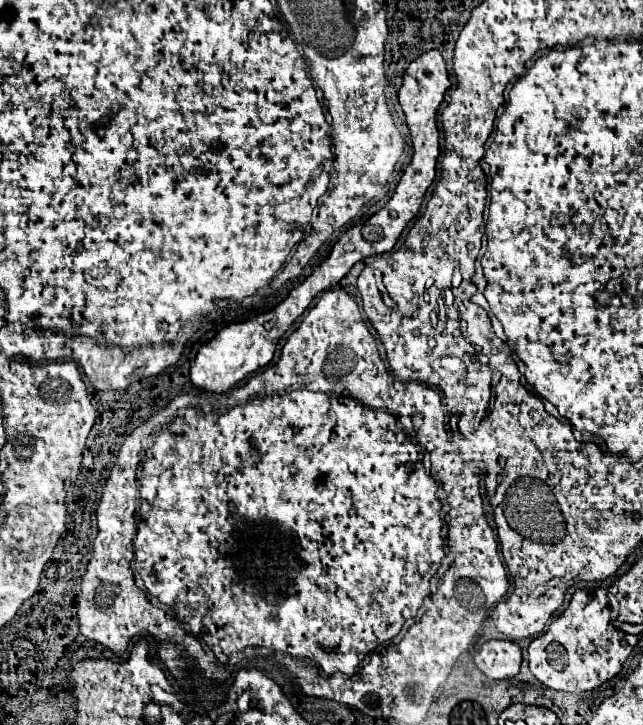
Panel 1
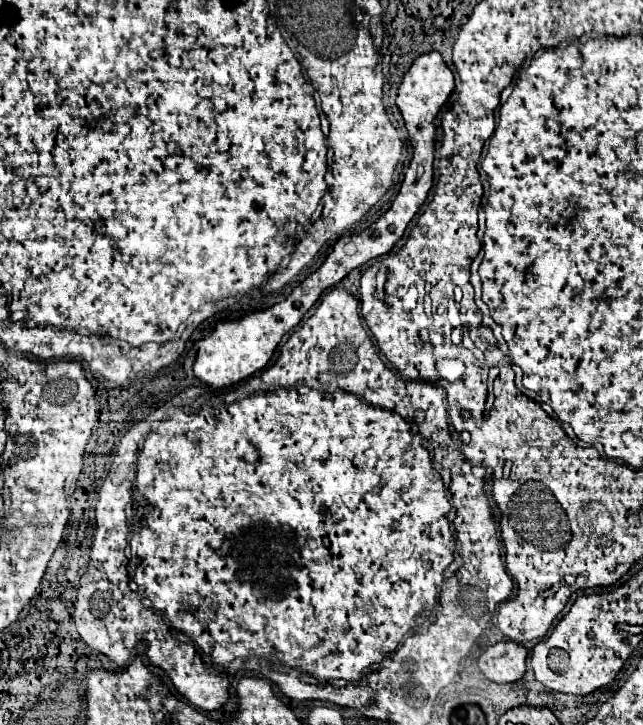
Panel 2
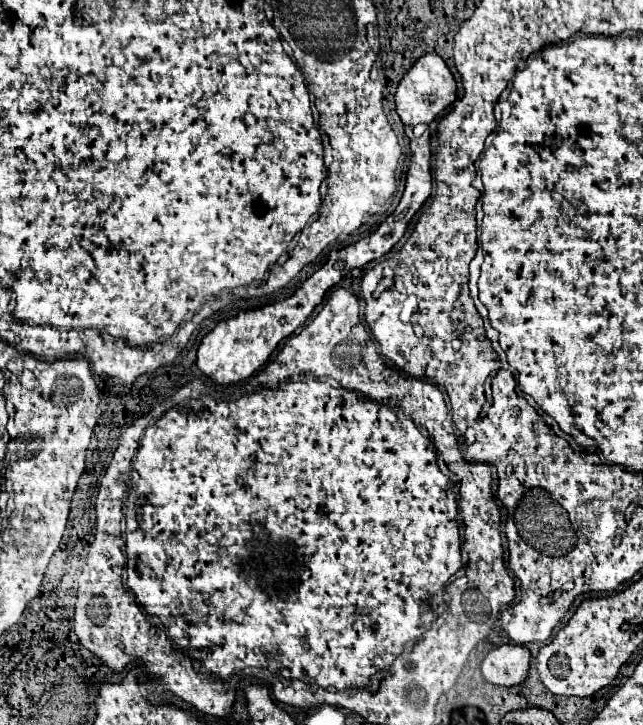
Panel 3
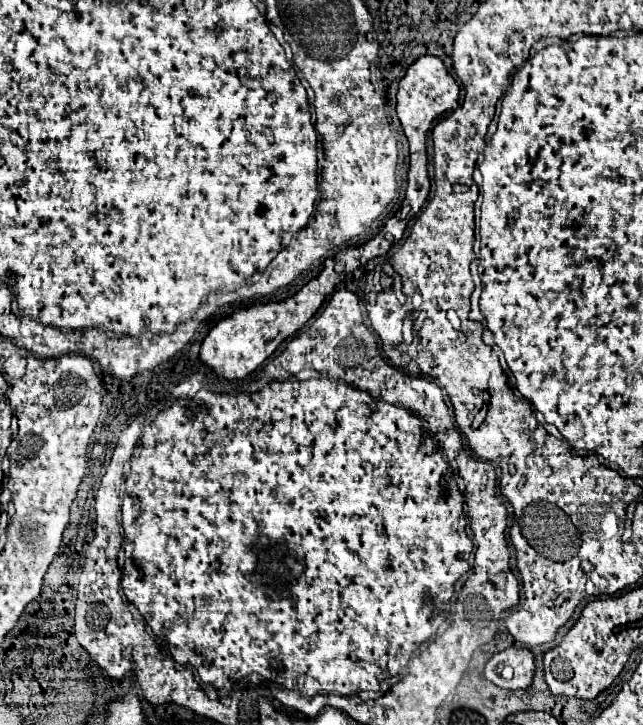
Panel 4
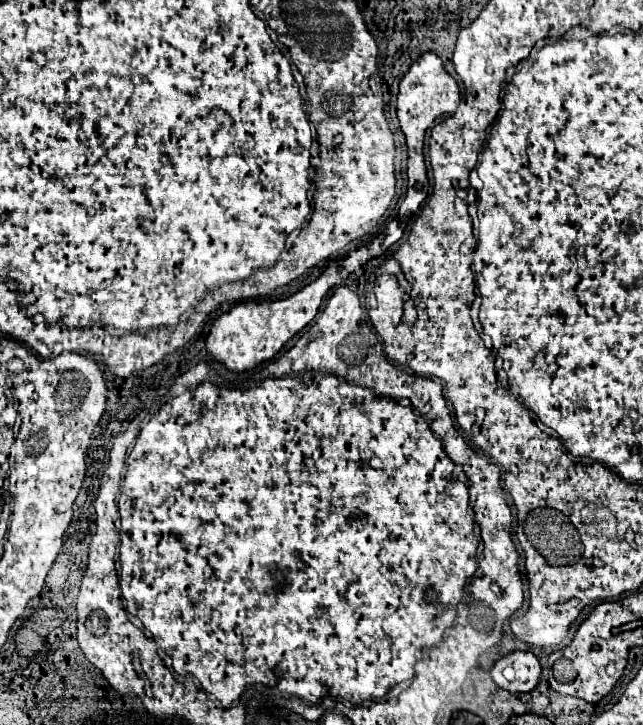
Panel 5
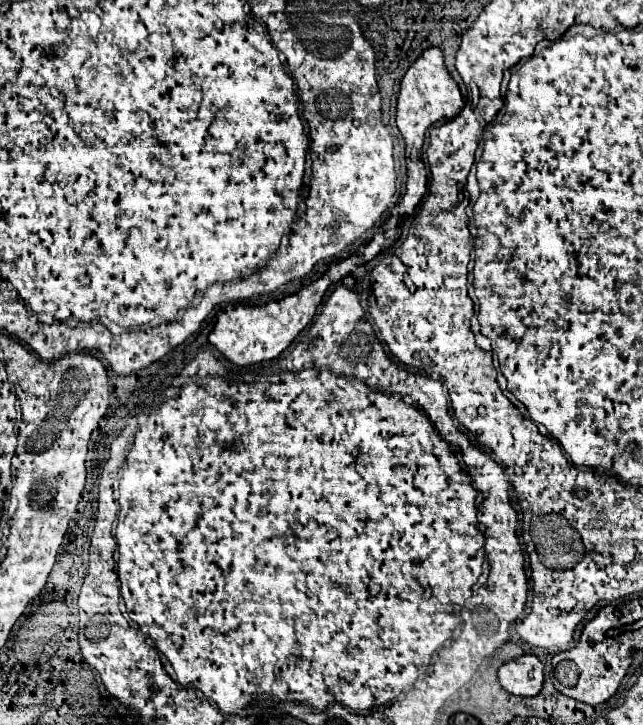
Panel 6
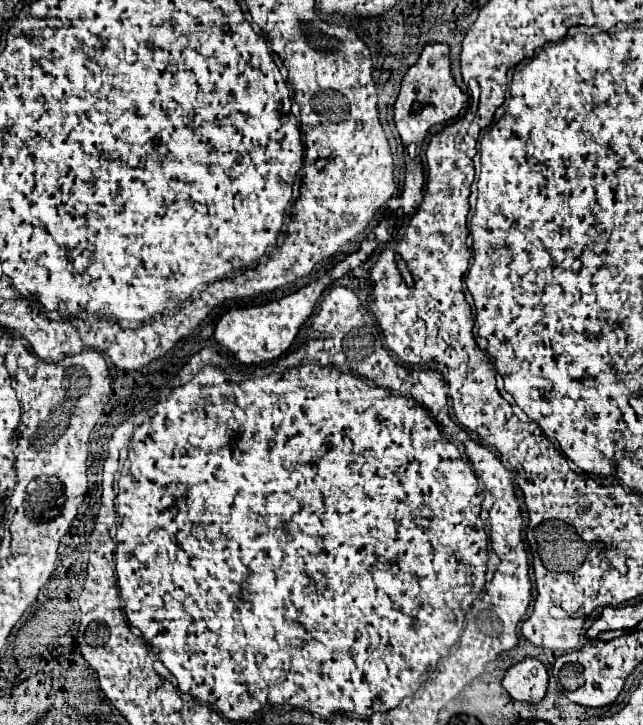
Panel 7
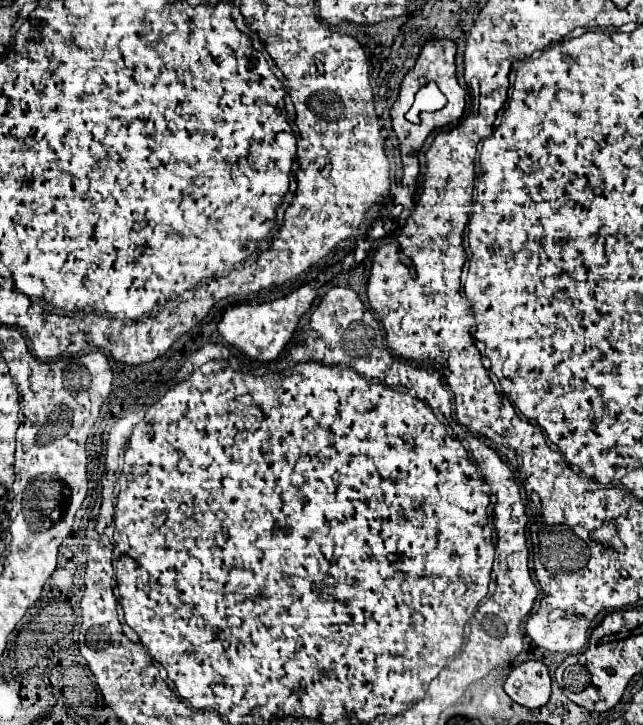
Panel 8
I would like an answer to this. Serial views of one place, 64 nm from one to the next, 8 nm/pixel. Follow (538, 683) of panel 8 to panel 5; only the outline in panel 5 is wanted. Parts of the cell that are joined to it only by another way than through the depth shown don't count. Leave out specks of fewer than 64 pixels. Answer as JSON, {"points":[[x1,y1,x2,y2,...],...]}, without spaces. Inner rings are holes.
{"points":[[514,650,494,662,494,666,490,668,490,676,502,690,530,692,538,684,540,662,532,652],[506,674,510,674,512,678,508,678]]}

